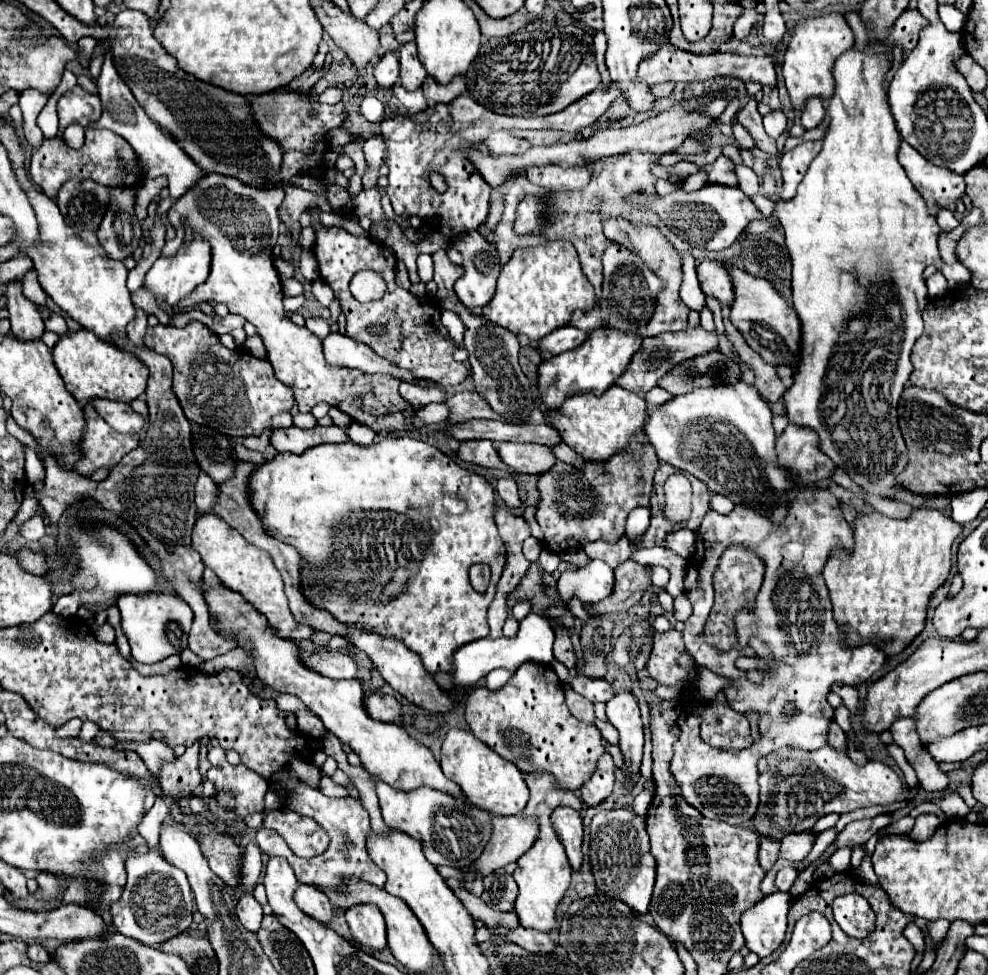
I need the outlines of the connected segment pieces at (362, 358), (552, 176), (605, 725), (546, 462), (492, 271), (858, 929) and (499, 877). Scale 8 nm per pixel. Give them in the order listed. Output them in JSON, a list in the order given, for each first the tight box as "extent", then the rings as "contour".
[{"extent":[323,333,413,383],"contour":[[[329,333],[323,341],[323,355],[329,363],[341,365],[341,367],[351,367],[351,369],[361,369],[363,373],[389,373],[401,381],[413,383],[413,375],[405,369],[397,369],[397,365],[391,365],[373,349],[369,349],[365,343],[359,343],[347,335],[341,333]]]},{"extent":[527,165,591,191],"contour":[[[545,165],[545,167],[529,167],[527,177],[531,183],[545,187],[549,191],[561,191],[561,189],[579,191],[589,183],[591,171],[587,167],[563,169],[557,165]]]},{"extent":[594,718,618,746],"contour":[[[596,718],[594,724],[601,731],[603,738],[605,738],[610,744],[618,746],[618,731],[609,722],[604,722]]]},{"extent":[497,443,555,475],"contour":[[[497,443],[497,453],[507,467],[517,473],[543,475],[555,463],[555,455],[549,447],[533,445],[533,443]]]},{"extent":[455,231,501,309],"contour":[[[479,231],[465,233],[455,241],[455,247],[461,251],[465,267],[465,275],[455,283],[455,293],[469,309],[485,307],[495,295],[501,271],[499,255]]]},{"extent":[832,893,875,939],"contour":[[[859,893],[837,897],[833,901],[832,911],[839,927],[851,937],[865,939],[875,929],[875,913],[871,911],[867,899]]]},{"extent":[481,869,517,911],"contour":[[[503,869],[487,875],[483,879],[485,891],[481,899],[495,911],[515,911],[515,899],[517,899],[517,883],[513,875],[505,873]]]}]

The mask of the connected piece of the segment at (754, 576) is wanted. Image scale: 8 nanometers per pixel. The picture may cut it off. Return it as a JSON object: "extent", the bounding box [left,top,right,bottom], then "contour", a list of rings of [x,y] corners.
{"extent":[705,547,765,651],"contour":[[[729,547],[721,561],[719,561],[719,569],[713,577],[713,583],[715,583],[715,605],[713,605],[713,611],[711,611],[711,617],[705,625],[705,639],[709,641],[709,645],[713,645],[715,649],[719,651],[729,651],[733,645],[735,645],[735,625],[733,625],[733,619],[735,619],[735,611],[741,607],[741,605],[751,605],[761,589],[761,581],[763,581],[763,573],[765,573],[765,565],[763,561],[749,553],[749,549],[741,549],[741,547]]]}

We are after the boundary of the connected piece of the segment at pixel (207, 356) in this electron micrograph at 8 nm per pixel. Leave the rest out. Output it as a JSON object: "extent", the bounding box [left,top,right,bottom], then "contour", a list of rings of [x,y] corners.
{"extent":[143,321,295,439],"contour":[[[191,321],[187,327],[177,329],[177,327],[165,327],[165,325],[155,325],[147,327],[147,333],[143,337],[145,345],[165,357],[173,363],[173,393],[179,399],[185,417],[191,423],[211,427],[231,439],[247,437],[247,435],[259,435],[269,427],[271,417],[283,411],[291,411],[295,399],[293,399],[293,389],[281,383],[273,367],[269,365],[267,359],[257,359],[245,349],[227,349],[219,343],[219,337],[209,331],[203,323]]]}

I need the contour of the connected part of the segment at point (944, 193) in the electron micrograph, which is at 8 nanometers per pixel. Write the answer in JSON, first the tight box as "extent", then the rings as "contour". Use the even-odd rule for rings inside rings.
{"extent":[899,141,965,217],"contour":[[[901,141],[899,163],[903,165],[915,189],[925,199],[929,215],[937,217],[939,209],[955,211],[955,201],[965,195],[963,175],[949,173],[949,169],[933,165],[923,155],[919,155],[907,141]]]}

